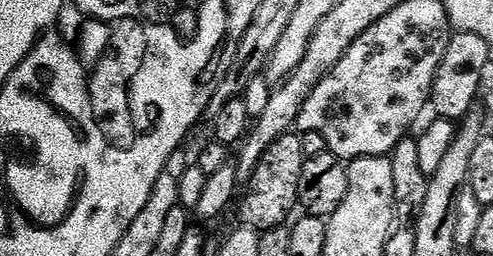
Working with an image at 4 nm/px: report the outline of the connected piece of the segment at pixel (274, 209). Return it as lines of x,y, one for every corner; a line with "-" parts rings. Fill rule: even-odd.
288,134
277,138
269,150
257,162
253,170
251,179
246,181
247,193
238,201
239,216
244,225
254,228
256,232
262,234
271,228
278,228
284,223
286,216
290,214
299,204
299,183
301,182
301,170
303,169
303,147
299,141
299,136

